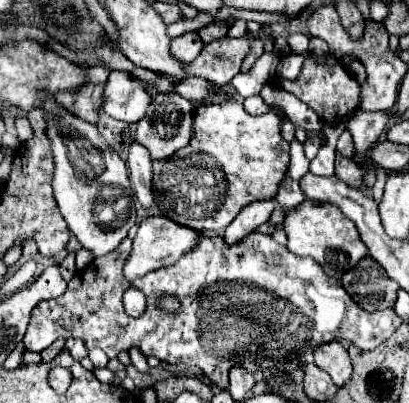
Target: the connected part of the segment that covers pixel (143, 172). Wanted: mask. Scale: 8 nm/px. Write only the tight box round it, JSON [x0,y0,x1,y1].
[128,131,152,207]

